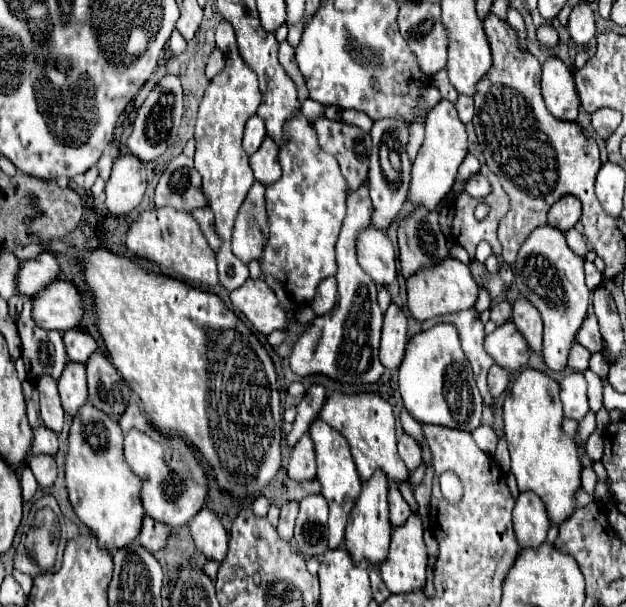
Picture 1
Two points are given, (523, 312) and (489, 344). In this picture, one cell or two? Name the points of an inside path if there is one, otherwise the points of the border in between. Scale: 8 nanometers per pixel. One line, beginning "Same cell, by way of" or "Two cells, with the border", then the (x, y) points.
Two cells, with the border (512, 319), (513, 322), (516, 324), (518, 331), (522, 333), (524, 339), (528, 342), (531, 351)

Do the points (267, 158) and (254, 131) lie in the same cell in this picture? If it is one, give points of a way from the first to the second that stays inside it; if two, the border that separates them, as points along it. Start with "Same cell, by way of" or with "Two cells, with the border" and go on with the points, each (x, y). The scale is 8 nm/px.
Two cells, with the border (249, 156), (252, 156), (260, 148), (260, 145), (264, 142), (264, 139), (267, 136)

